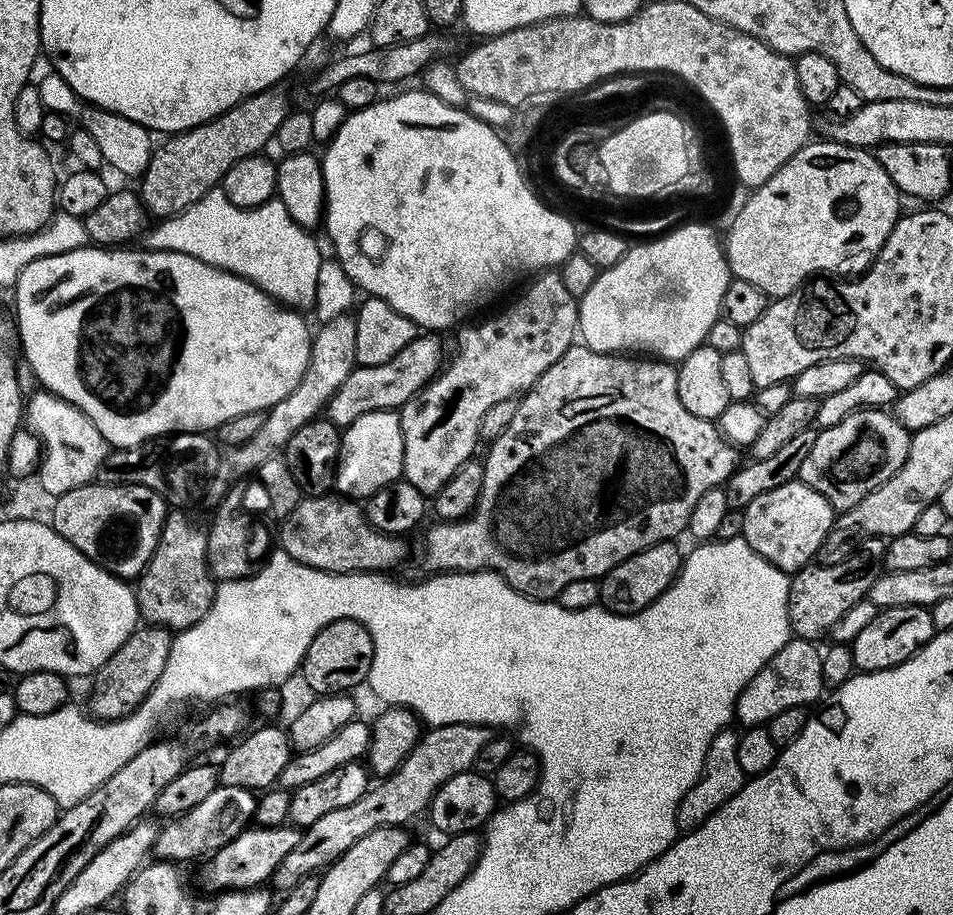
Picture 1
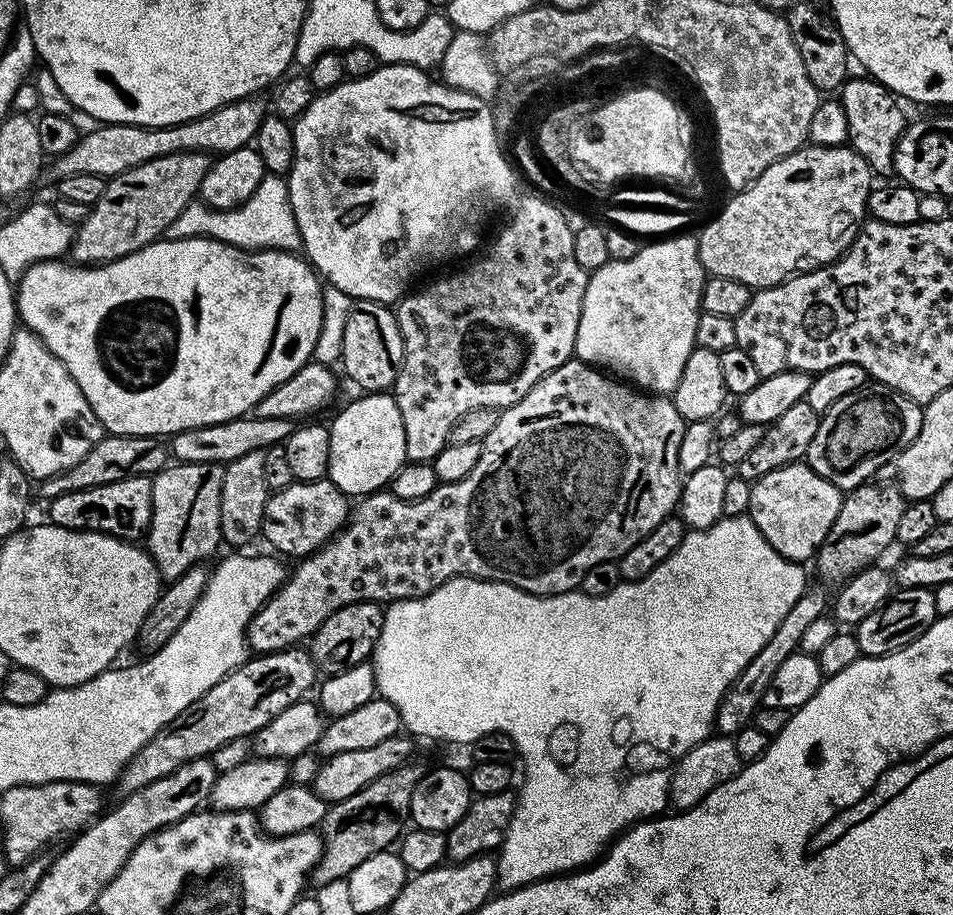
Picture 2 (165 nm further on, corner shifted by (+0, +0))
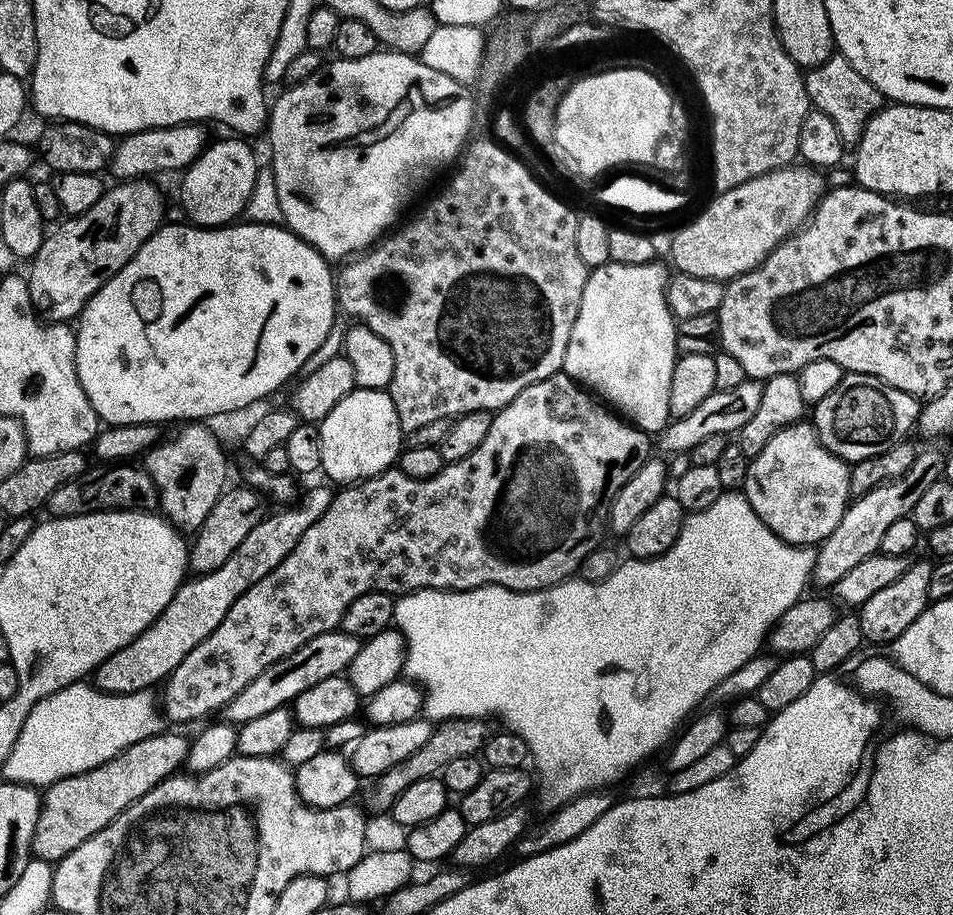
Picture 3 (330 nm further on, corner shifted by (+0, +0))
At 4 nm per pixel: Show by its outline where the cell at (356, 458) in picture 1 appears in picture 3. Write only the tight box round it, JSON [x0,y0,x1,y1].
[319,388,402,486]

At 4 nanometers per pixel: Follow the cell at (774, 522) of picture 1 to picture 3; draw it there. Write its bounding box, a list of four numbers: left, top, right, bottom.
[742,423,850,546]

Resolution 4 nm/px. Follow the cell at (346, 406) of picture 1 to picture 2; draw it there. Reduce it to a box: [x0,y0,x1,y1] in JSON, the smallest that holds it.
[170,414,293,465]

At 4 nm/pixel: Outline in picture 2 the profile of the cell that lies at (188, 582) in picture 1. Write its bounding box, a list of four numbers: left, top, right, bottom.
[146,462,224,582]

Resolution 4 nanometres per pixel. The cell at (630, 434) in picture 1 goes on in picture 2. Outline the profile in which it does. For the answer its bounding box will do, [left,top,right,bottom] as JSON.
[248,358,686,653]

